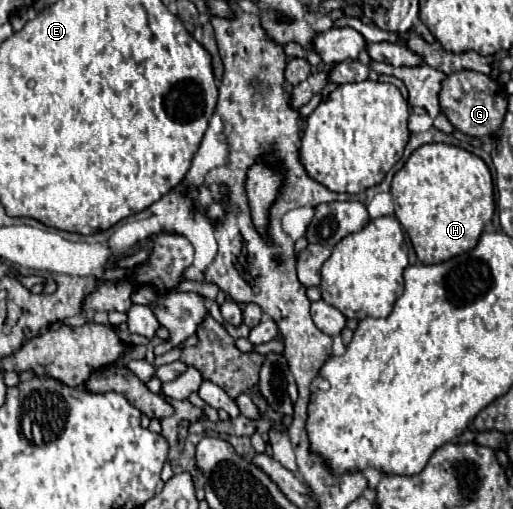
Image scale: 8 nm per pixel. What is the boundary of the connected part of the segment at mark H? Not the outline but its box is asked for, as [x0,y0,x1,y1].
[390,143,496,265]

